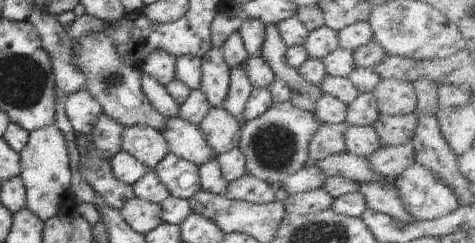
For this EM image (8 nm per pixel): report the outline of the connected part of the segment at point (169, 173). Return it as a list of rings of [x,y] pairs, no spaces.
[[[172,153],[153,167],[160,181],[170,192],[170,196],[188,200],[201,190],[199,167]]]

